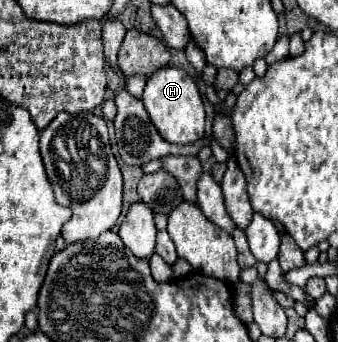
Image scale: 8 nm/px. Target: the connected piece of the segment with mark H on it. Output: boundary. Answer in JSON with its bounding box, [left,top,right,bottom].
[142,66,206,144]

